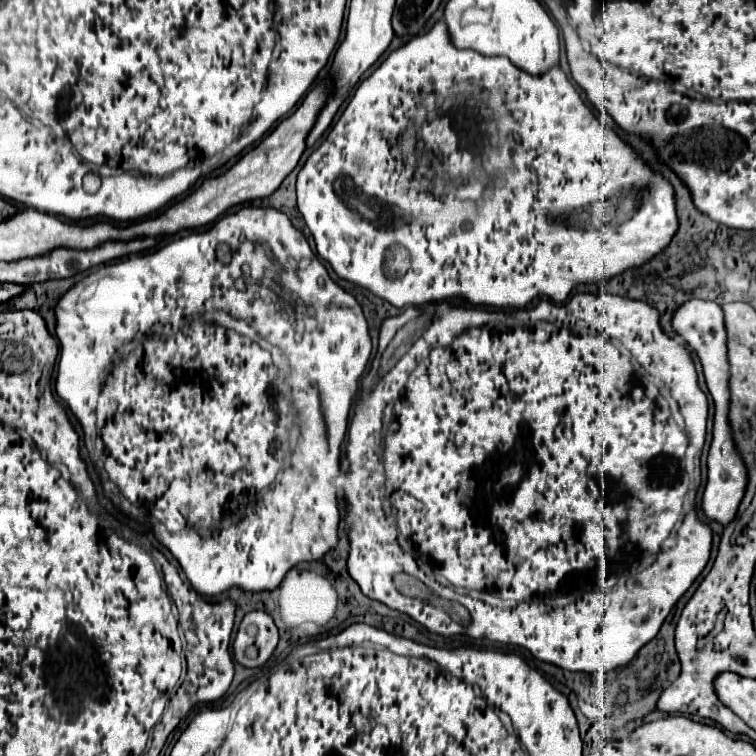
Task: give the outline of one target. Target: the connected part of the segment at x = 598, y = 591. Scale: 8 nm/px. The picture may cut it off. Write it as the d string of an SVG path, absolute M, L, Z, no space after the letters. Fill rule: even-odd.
M578 292L578 294L574 294L574 298L570 298L570 300L568 300L568 302L566 302L566 304L554 304L554 302L548 302L548 300L542 300L542 302L538 302L538 304L536 304L536 308L532 308L532 310L520 310L520 312L518 312L518 310L514 310L514 312L486 312L486 310L484 310L484 312L480 312L480 316L482 316L482 326L472 326L472 328L468 328L468 330L464 330L464 332L462 332L462 334L458 334L458 336L456 336L456 338L452 338L452 342L450 342L450 344L446 344L446 346L438 346L438 344L440 344L440 342L444 342L444 314L446 314L446 318L450 318L450 320L458 320L458 322L460 322L460 318L462 318L462 316L466 316L466 318L468 318L468 314L470 314L470 312L472 312L472 314L474 314L474 312L478 312L478 310L472 310L472 308L456 308L456 306L448 306L448 304L446 304L446 302L440 302L440 304L444 304L444 308L438 308L438 312L436 312L436 308L428 308L428 306L420 306L420 308L414 308L414 306L410 306L410 308L406 308L406 312L402 312L402 314L398 314L398 316L390 316L390 318L384 318L384 320L382 320L382 326L380 326L380 336L378 336L378 342L380 342L380 344L378 344L378 354L376 354L376 358L374 358L374 362L372 362L372 368L370 368L370 372L368 372L368 374L366 374L366 375L364 375L364 376L363 376L363 377L362 377L362 388L368 388L368 386L370 386L370 389L369 389L369 390L364 390L364 391L362 391L362 392L361 392L361 393L360 393L360 403L356 403L356 407L355 407L355 411L354 411L354 415L353 415L353 417L352 417L352 418L351 418L351 421L350 421L350 427L348 427L348 432L350 432L350 430L352 430L352 432L354 432L354 428L356 428L356 426L354 426L354 424L358 424L358 426L362 426L362 424L372 424L372 420L374 420L374 422L376 422L376 424L378 424L378 426L380 426L380 432L382 432L382 430L383 430L383 427L384 427L384 426L383 426L383 411L384 411L384 409L385 409L385 407L386 407L386 405L387 405L387 404L388 404L388 402L398 402L398 400L400 400L400 394L402 394L402 400L400 400L400 402L398 402L398 406L396 406L396 416L394 416L394 420L392 420L392 422L390 422L390 424L388 424L388 428L386 428L386 432L384 432L384 454L382 454L382 460L384 460L384 500L382 500L382 502L386 502L386 504L390 504L390 506L392 506L392 512L390 512L390 514L388 514L388 518L390 518L390 520L394 520L394 522L396 522L396 524L394 524L394 522L390 522L390 520L388 520L388 518L386 518L386 514L384 514L384 510L382 510L382 508L380 508L380 504L378 504L378 502L376 502L376 500L360 500L360 498L362 498L362 494L364 494L364 492L368 492L368 490L364 490L364 484L362 484L362 486L360 486L360 488L352 488L352 486L354 486L354 482L352 482L352 468L350 468L350 472L348 472L348 474L344 474L344 476L342 476L342 478L340 478L340 488L342 488L342 496L344 496L344 497L343 497L343 499L344 499L344 500L345 500L345 501L346 501L346 502L347 502L347 504L348 504L348 510L349 510L349 513L348 513L348 516L347 516L347 518L346 518L346 521L347 521L347 524L348 524L348 526L349 526L349 534L348 534L348 536L350 536L350 554L348 554L348 562L346 562L346 568L348 568L348 574L350 574L350 576L352 576L352 580L356 580L356 582L358 582L358 586L360 586L360 590L362 590L362 592L364 592L364 594L366 594L366 596L368 596L368 598L372 598L372 600L378 600L378 602L382 602L382 604L386 604L386 606L388 606L388 608L392 608L392 610L398 610L398 612L404 612L404 614L408 614L408 616L410 616L410 618L412 618L412 620L416 620L416 622L418 622L418 624L422 624L422 626L424 626L424 628L426 628L426 630L428 630L428 632L432 632L432 634L440 634L440 636L444 636L444 638L448 638L448 636L454 636L454 634L466 634L466 636L470 636L470 638L486 638L486 640L492 640L492 642L502 642L502 644L514 644L514 646L524 646L524 648L528 648L528 650L530 650L530 652L532 652L532 654L534 654L534 656L536 656L536 658L538 658L538 660L542 660L542 662L548 662L548 664L554 664L554 666L558 666L558 668L562 668L562 670L570 670L570 672L588 672L588 674L608 674L608 672L612 672L612 670L616 670L616 668L620 668L620 666L626 666L626 664L628 664L628 662L630 662L630 660L632 660L632 658L634 658L634 656L636 656L636 654L638 654L638 650L640 650L640 648L642 648L642 646L644 646L644 644L648 644L648 642L650 642L650 640L652 640L652 638L654 638L654 636L656 636L656 634L658 634L658 630L660 630L660 626L662 626L662 624L664 624L664 620L666 620L666 618L668 618L668 614L670 614L670 610L672 610L672 608L674 608L674 604L676 604L676 602L678 602L678 600L680 600L680 596L682 596L682 594L684 594L684 592L686 592L686 590L688 590L688 588L689 588L689 587L690 587L690 586L692 586L692 583L693 583L693 582L694 582L694 581L695 581L695 579L696 579L696 578L698 578L698 575L699 575L699 574L700 574L700 573L701 573L701 572L702 572L702 570L704 570L704 566L706 566L706 562L708 562L708 558L710 558L710 550L712 550L712 526L710 526L710 524L709 524L709 522L708 522L708 521L701 521L701 520L700 520L700 519L699 519L699 517L698 517L698 516L697 516L697 514L696 514L696 512L695 512L695 511L694 511L694 510L692 510L692 511L690 511L690 512L689 512L689 513L688 513L688 514L687 514L687 515L686 515L686 516L685 516L685 518L684 518L684 510L682 510L682 502L684 502L684 496L686 496L686 492L688 492L688 474L686 474L686 472L684 472L684 470L682 470L682 466L680 466L680 462L682 462L682 456L684 456L684 452L686 452L686 448L688 448L688 442L689 442L689 444L690 444L690 445L694 445L694 446L696 446L696 447L697 447L697 448L702 448L702 447L703 447L703 445L704 445L704 442L705 442L705 438L706 438L706 424L707 424L707 420L708 420L708 400L706 400L706 394L704 394L704 392L702 392L702 390L700 390L700 386L698 386L698 376L696 376L696 368L694 368L694 362L692 362L692 354L690 354L690 350L688 350L688 348L686 348L686 346L684 346L684 344L678 344L678 342L676 342L676 340L672 340L672 338L670 338L670 336L668 336L668 334L664 334L664 332L662 332L662 326L660 326L660 312L658 312L658 310L656 310L656 308L654 308L654 306L646 306L646 302L640 302L640 300L632 300L632 298L624 298L624 296L614 296L614 294L608 294L608 292L600 292L600 294L588 294L588 292ZM424 308L426 308L426 310L432 310L432 324L430 324L430 328L428 328L428 330L426 330L426 332L424 332L424 334L422 334L422 338L420 338L420 340L416 340L416 344L414 344L414 346L416 346L416 348L412 348L412 350L410 350L410 352L408 352L408 354L406 354L406 356L404 356L404 358L402 358L402 360L400 360L400 366L394 366L394 368L392 368L392 370L390 370L390 372L388 372L388 374L386 374L386 376L384 376L384 378L380 378L380 380L378 380L378 382L376 382L376 376L378 376L378 368L380 368L380 364L378 364L378 360L380 360L380 356L382 356L382 352L384 352L384 348L386 348L386 346L388 346L388 342L390 342L390 340L392 340L392 338L394 338L394 334L396 334L396 330L398 330L398 328L402 328L402 326L404 326L404 324L406 324L406 322L408 322L408 320L412 320L412 318L418 318L418 316L420 316L420 314L426 314L426 310L424 310ZM626 350L630 350L630 354L632 354L632 356L636 356L636 358L638 358L638 362L640 362L640 364L642 364L642 366L644 366L644 368L646 368L646 372L650 372L650 374L654 374L654 376L662 376L662 380L664 380L664 384L666 384L666 388L668 388L668 390L670 390L670 394L672 394L672 396L674 396L674 400L676 400L676 402L678 402L678 406L680 406L680 412L682 412L682 416L684 416L684 418L686 418L686 434L684 434L684 432L682 432L682 430L680 430L680 428L678 428L678 424L676 424L676 422L674 422L674 420L672 420L672 416L670 416L670 412L660 412L660 410L656 410L656 404L654 404L654 402L652 402L652 400L654 400L654 398L656 398L656 394L658 394L658 390L656 390L656 386L652 386L652 384L650 384L650 382L648 382L648 380L644 380L644 378L642 378L642 376L638 376L638 374L636 374L636 372L634 372L634 370L632 370L632 364L630 364L630 356L628 356L628 354L626 354ZM470 410L472 410L472 412L476 412L476 420L478 420L478 426L484 426L484 430L486 430L486 434L482 434L482 436L478 436L478 440L480 440L480 442L464 442L464 436L462 436L462 434L464 434L464 428L462 428L462 426L464 426L464 424L462 424L462 420L464 420L464 422L466 422L466 420L470 420L470 416L472 416L472 412L470 412ZM604 454L606 454L606 488L604 488L604 480L602 480L602 460L604 460ZM680 518L684 518L684 520L683 520L683 522L682 522L682 524L681 524L681 526L680 526L680 530L678 530L678 544L676 544L676 546L674 546L674 548L672 548L672 550L664 550L664 552L662 552L662 554L660 554L660 556L658 556L658 560L656 560L656 562L654 562L654 564L652 564L652 566L650 566L650 568L646 568L646 569L645 569L645 570L644 570L644 571L641 571L641 572L640 572L640 573L630 573L630 574L629 574L629 576L628 576L628 578L629 578L629 579L628 579L628 580L630 580L630 582L628 582L628 584L624 584L624 586L620 586L620 584L618 584L618 582L620 582L620 576L624 576L624 574L626 574L626 572L628 572L628 570L636 570L636 568L638 568L638 564L636 564L636 562L638 562L638 558L640 558L640 554L642 554L642 552L646 552L646 554L656 554L656 552L658 552L658 550L660 550L660 546L662 546L662 542L664 542L664 540L666 540L666 538L668 538L668 534L670 534L670 532L672 532L672 528L674 528L674 524L676 524L676 522L678 522L678 520L680 520ZM398 534L408 534L408 540L410 540L410 542L412 542L412 544L414 544L414 546L416 546L416 550L418 550L418 552L420 552L420 554L424 554L424 556L428 556L428 558L432 558L432 560L434 560L434 564L436 564L436 566L440 566L440 576L442 576L442 578L446 578L446 580L448 580L448 582L450 582L450 584L452 584L452 586L442 586L442 584L438 584L438 582L436 582L436 580L434 580L434 582L432 582L432 584L430 584L430 582L428 582L428 588L430 588L430 590L432 590L432 592L434 592L434 594L438 594L438 596L440 596L440 598L446 598L446 600L456 600L456 602L460 602L460 604L462 604L462 606L466 606L466 608L468 608L468 612L470 612L470 614L472 614L472 626L470 626L470 628L462 628L462 626L458 626L458 624L456 624L456 622L452 622L452 618L450 618L450 616L448 616L448 614L446 614L446 612L442 612L442 610L438 610L438 608L434 608L434 606L432 606L432 604L426 604L426 602L422 602L422 600L420 600L420 598L410 598L410 596L402 596L402 594L400 594L400 592L398 592L398 590L396 590L396 588L394 588L394 584L392 584L392 576L394 576L394 574L396 574L396 572L406 572L406 574L412 574L412 576L416 576L416 578L420 578L420 580L424 580L424 578L426 578L426 574L422 574L422 572L420 572L420 568L418 568L418 564L416 564L416 560L414 560L414 558L412 558L412 554L406 554L406 552L404 552L404 550L402 550L402 548L400 548L400 544L398 544L398 542L396 542L396 536L398 536ZM484 592L488 592L488 594L494 594L494 596L498 596L498 598L502 598L502 600L514 600L514 602L518 602L518 604L516 604L516 606L514 606L514 608L502 608L502 610L496 610L496 608L494 608L494 606L490 606L490 604L486 604L486 602L484 602L484 600L480 600L480 594L484 594Z

